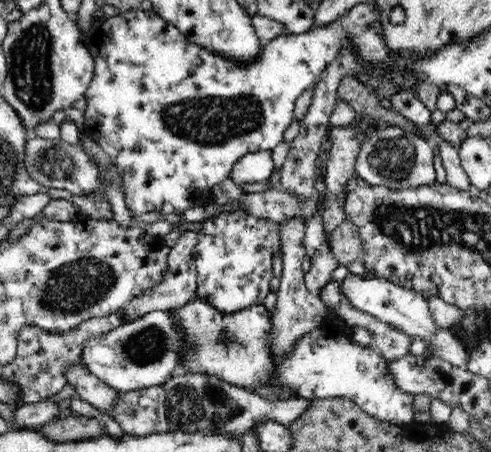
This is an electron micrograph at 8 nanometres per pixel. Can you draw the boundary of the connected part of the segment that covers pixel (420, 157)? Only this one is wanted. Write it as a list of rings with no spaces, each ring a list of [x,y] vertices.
[[[398,126],[373,129],[357,157],[358,177],[370,185],[384,185],[390,189],[413,187],[434,181],[434,153],[430,146],[426,139]]]

